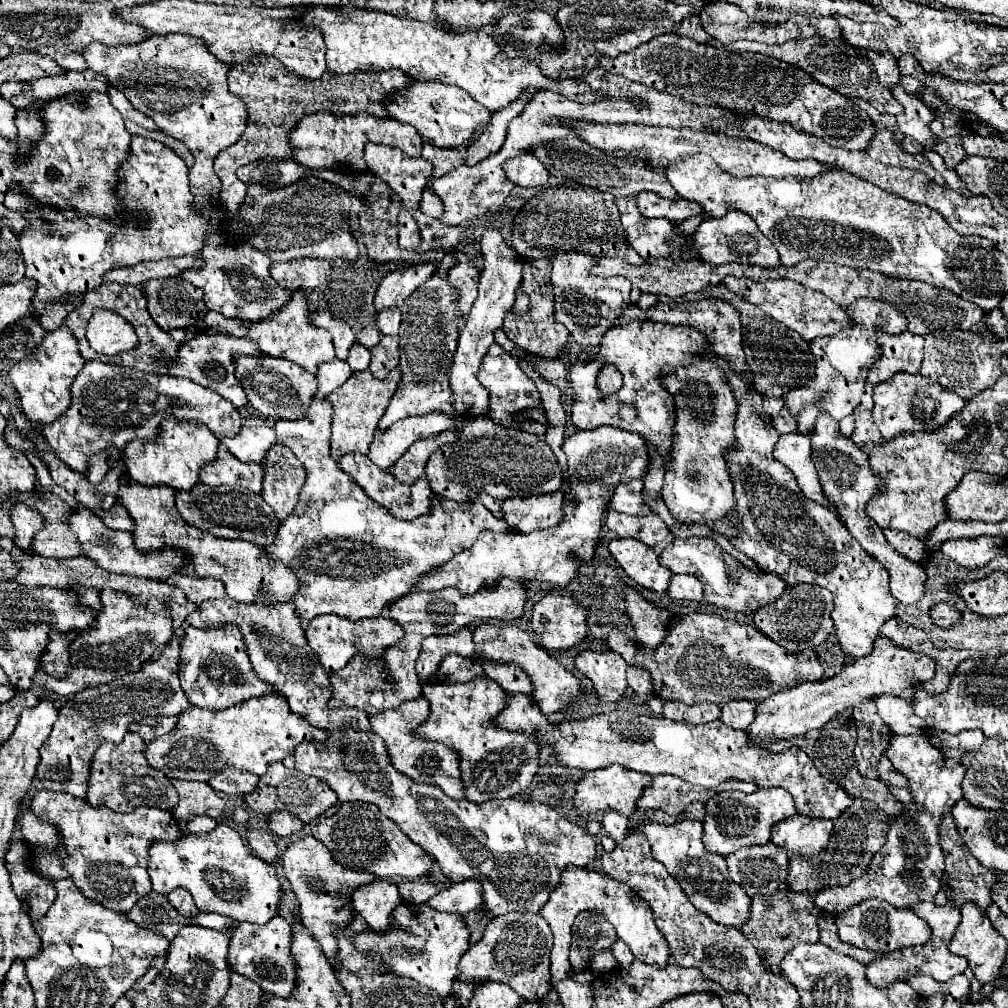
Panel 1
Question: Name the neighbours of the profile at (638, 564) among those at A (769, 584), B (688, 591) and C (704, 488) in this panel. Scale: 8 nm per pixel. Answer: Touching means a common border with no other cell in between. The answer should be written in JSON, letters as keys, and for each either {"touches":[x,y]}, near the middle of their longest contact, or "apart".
{"A":{"touches":[664,566]},"B":{"touches":[669,582]},"C":"apart"}

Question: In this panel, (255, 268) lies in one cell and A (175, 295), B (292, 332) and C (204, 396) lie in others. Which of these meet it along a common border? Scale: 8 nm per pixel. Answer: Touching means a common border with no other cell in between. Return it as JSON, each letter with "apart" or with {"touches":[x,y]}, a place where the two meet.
{"A":{"touches":[198,287]},"B":{"touches":[250,320]},"C":"apart"}

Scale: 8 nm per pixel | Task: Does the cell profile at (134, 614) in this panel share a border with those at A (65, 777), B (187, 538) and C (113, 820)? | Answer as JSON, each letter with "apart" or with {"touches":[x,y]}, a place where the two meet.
{"A":{"touches":[109,681]},"B":"apart","C":"apart"}

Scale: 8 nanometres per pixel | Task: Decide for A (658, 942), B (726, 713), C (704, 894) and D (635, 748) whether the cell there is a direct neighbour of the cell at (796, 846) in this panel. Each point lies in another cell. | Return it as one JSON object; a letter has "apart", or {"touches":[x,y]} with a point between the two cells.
{"A":"apart","B":"apart","C":"apart","D":{"touches":[814,816]}}

